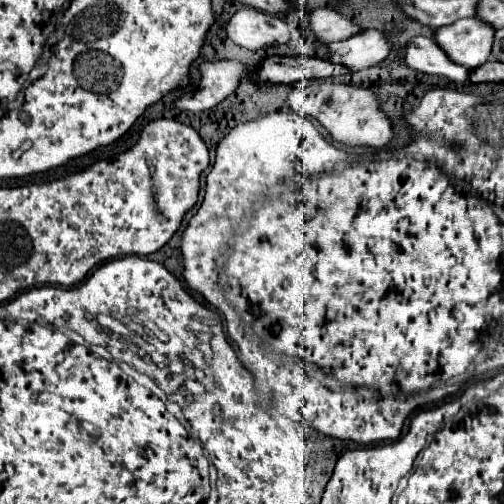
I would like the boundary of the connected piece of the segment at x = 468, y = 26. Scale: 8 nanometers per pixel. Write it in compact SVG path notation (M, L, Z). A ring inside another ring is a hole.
M471 17L439 27L435 33L435 41L441 45L443 51L447 51L451 61L475 69L477 65L487 63L491 55L493 35L493 25L487 25L485 21Z

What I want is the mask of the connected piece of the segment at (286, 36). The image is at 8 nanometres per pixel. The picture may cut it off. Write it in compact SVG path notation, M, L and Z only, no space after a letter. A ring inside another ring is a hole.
M255 9L237 11L227 25L227 35L237 45L253 51L291 41L289 25L283 19Z

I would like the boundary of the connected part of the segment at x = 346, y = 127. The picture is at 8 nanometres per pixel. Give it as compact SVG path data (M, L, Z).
M339 79L309 81L305 85L291 89L289 107L291 107L291 111L295 111L303 117L317 119L331 133L331 137L335 141L343 143L347 149L353 149L353 147L383 149L393 141L393 123L381 111L379 99L371 89L353 87Z

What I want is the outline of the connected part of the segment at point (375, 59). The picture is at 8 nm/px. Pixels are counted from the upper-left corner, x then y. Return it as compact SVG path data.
M365 29L351 39L329 43L329 59L333 63L347 65L351 71L361 71L367 67L373 67L387 59L387 55L393 51L393 43L383 35L383 31L377 29Z

